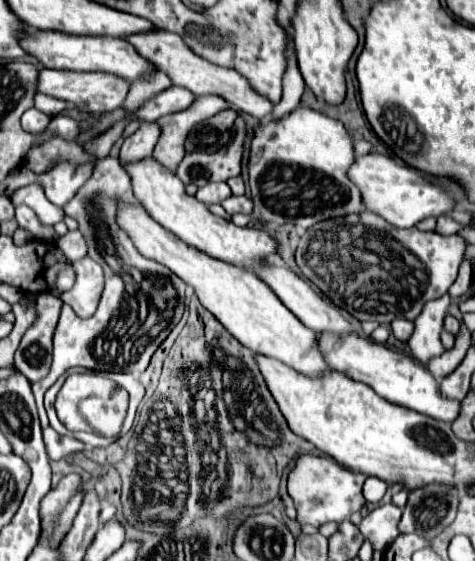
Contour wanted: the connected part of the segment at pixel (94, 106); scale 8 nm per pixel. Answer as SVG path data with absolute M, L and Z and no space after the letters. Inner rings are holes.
M40 69L38 73L38 93L56 97L60 101L68 101L76 105L84 113L110 113L118 109L128 93L126 81L118 81L118 77L110 77L108 73L78 73L78 71L52 71Z

